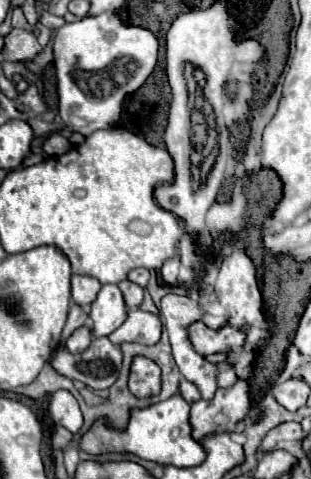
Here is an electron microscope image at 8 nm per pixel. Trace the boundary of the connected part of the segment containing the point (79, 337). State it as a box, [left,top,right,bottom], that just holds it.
[65,326,93,352]

